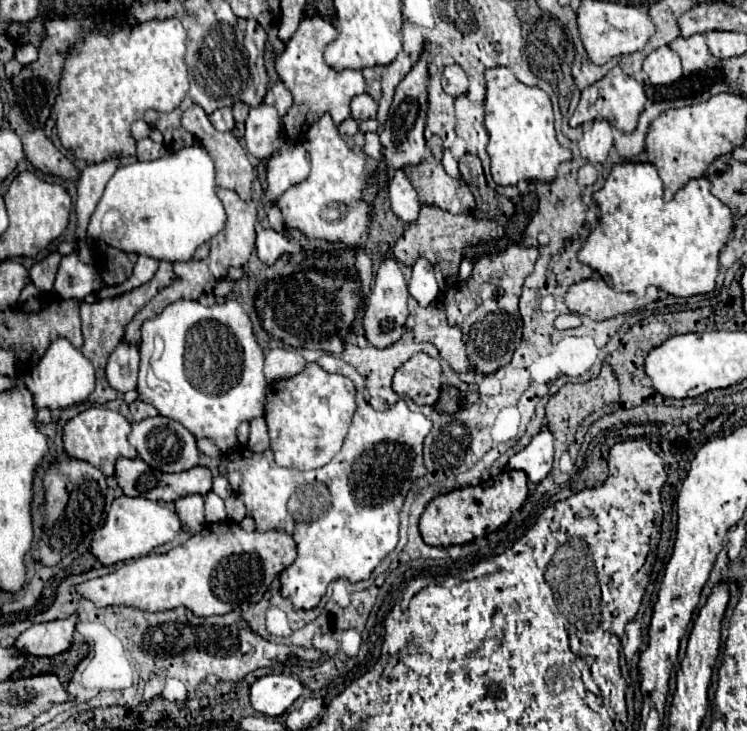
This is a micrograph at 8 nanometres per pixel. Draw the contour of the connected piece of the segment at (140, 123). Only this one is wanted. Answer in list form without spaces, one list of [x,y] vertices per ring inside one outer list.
[[[136,120],[134,124],[132,124],[132,138],[136,140],[136,142],[140,142],[142,138],[146,138],[150,134],[150,126],[144,122],[144,120]]]

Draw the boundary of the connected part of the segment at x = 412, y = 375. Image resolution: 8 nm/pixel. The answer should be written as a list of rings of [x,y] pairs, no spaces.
[[[414,354],[394,374],[394,392],[412,398],[416,404],[436,404],[440,398],[440,362],[428,354]]]

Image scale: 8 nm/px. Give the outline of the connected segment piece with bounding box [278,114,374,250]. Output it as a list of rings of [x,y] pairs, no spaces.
[[[328,114],[310,126],[302,144],[310,156],[310,176],[280,196],[278,208],[284,216],[284,228],[296,228],[308,238],[342,242],[346,250],[354,250],[360,238],[370,234],[374,220],[372,206],[362,198],[362,190],[368,188],[364,154],[348,148]]]

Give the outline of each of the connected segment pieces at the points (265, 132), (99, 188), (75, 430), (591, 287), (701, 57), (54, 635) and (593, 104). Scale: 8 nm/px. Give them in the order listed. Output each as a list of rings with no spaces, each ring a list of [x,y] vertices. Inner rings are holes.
[[[266,104],[250,108],[250,114],[246,118],[244,140],[248,152],[254,158],[262,160],[276,152],[286,142],[278,112]]]
[[[108,158],[104,162],[86,166],[84,170],[80,170],[80,176],[78,176],[78,202],[76,202],[78,230],[76,230],[76,236],[78,236],[80,258],[86,264],[92,260],[92,250],[90,250],[90,246],[84,244],[86,226],[88,226],[88,220],[90,220],[90,216],[92,216],[98,200],[104,194],[104,188],[108,184],[108,180],[118,170],[118,166],[120,166],[118,158]]]
[[[92,406],[66,422],[62,440],[68,456],[86,460],[92,466],[100,468],[106,476],[112,476],[118,456],[136,458],[136,448],[128,442],[128,434],[130,434],[130,422],[120,412],[108,410],[104,406]]]
[[[588,278],[570,286],[566,306],[574,314],[584,314],[596,322],[628,314],[658,300],[658,288],[650,286],[642,298],[634,292],[616,292],[602,278]]]
[[[694,34],[690,38],[676,38],[668,44],[682,60],[684,74],[692,74],[692,70],[704,70],[710,58],[710,50],[706,46],[704,34]]]
[[[72,614],[70,618],[64,620],[36,624],[18,636],[16,648],[20,652],[36,654],[36,656],[54,656],[66,652],[72,646],[76,620],[78,616]]]
[[[616,66],[602,80],[582,90],[582,98],[576,110],[576,120],[582,120],[582,122],[606,120],[622,132],[632,132],[636,128],[638,116],[644,110],[644,102],[646,102],[646,94],[644,94],[642,84],[638,84],[634,78],[624,74],[622,68]]]

